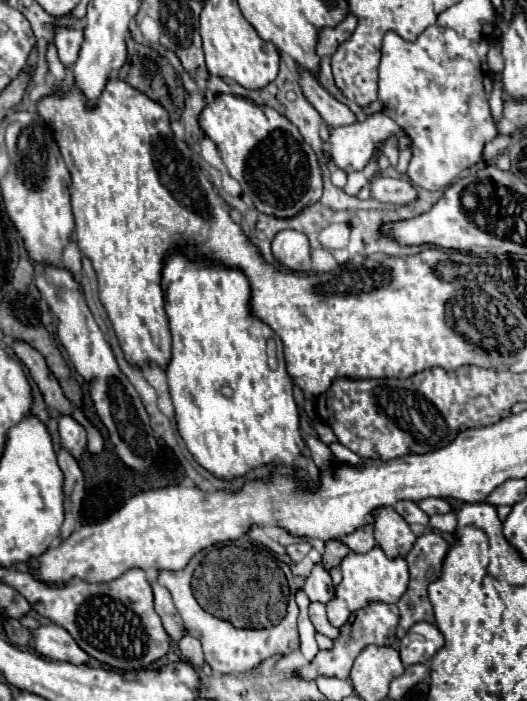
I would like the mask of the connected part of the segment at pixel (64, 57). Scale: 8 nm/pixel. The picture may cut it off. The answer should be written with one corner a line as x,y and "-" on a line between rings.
55,24
55,34
53,34
53,44
57,48
57,54
59,54
59,60
69,66
77,60
77,54
79,54
79,48
83,44
83,30
75,30
75,28
69,28
69,26
61,26
61,24

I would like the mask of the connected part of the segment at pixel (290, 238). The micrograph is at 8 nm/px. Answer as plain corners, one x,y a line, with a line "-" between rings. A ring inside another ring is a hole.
297,230
279,232
271,246
273,256
293,272
309,272
311,270
311,248
305,234

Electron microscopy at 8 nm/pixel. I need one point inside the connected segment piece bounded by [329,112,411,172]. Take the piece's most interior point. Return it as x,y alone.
353,146

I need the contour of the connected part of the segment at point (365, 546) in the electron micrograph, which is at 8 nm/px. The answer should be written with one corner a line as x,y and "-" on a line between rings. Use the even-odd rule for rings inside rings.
367,524
365,528
359,528
357,532
351,532
349,536
343,536
341,542
347,544
353,552
359,552
359,554
365,554
365,552
369,552
371,548
377,546
377,540
373,536
373,526
371,524

